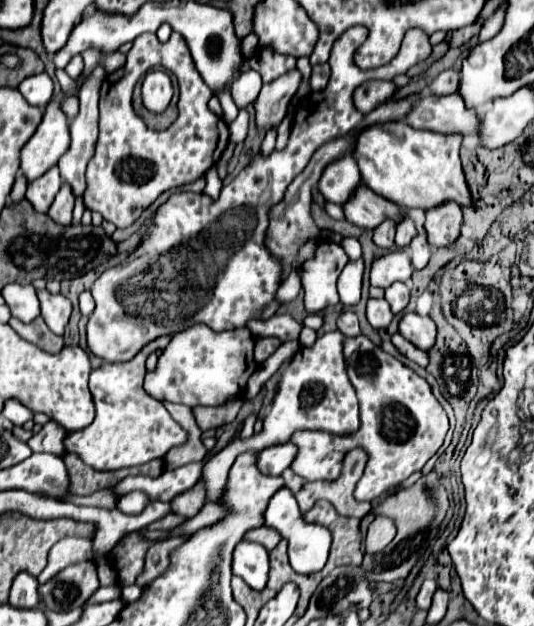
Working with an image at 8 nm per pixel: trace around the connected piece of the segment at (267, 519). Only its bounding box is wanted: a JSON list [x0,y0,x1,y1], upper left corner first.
[264,487,332,573]

